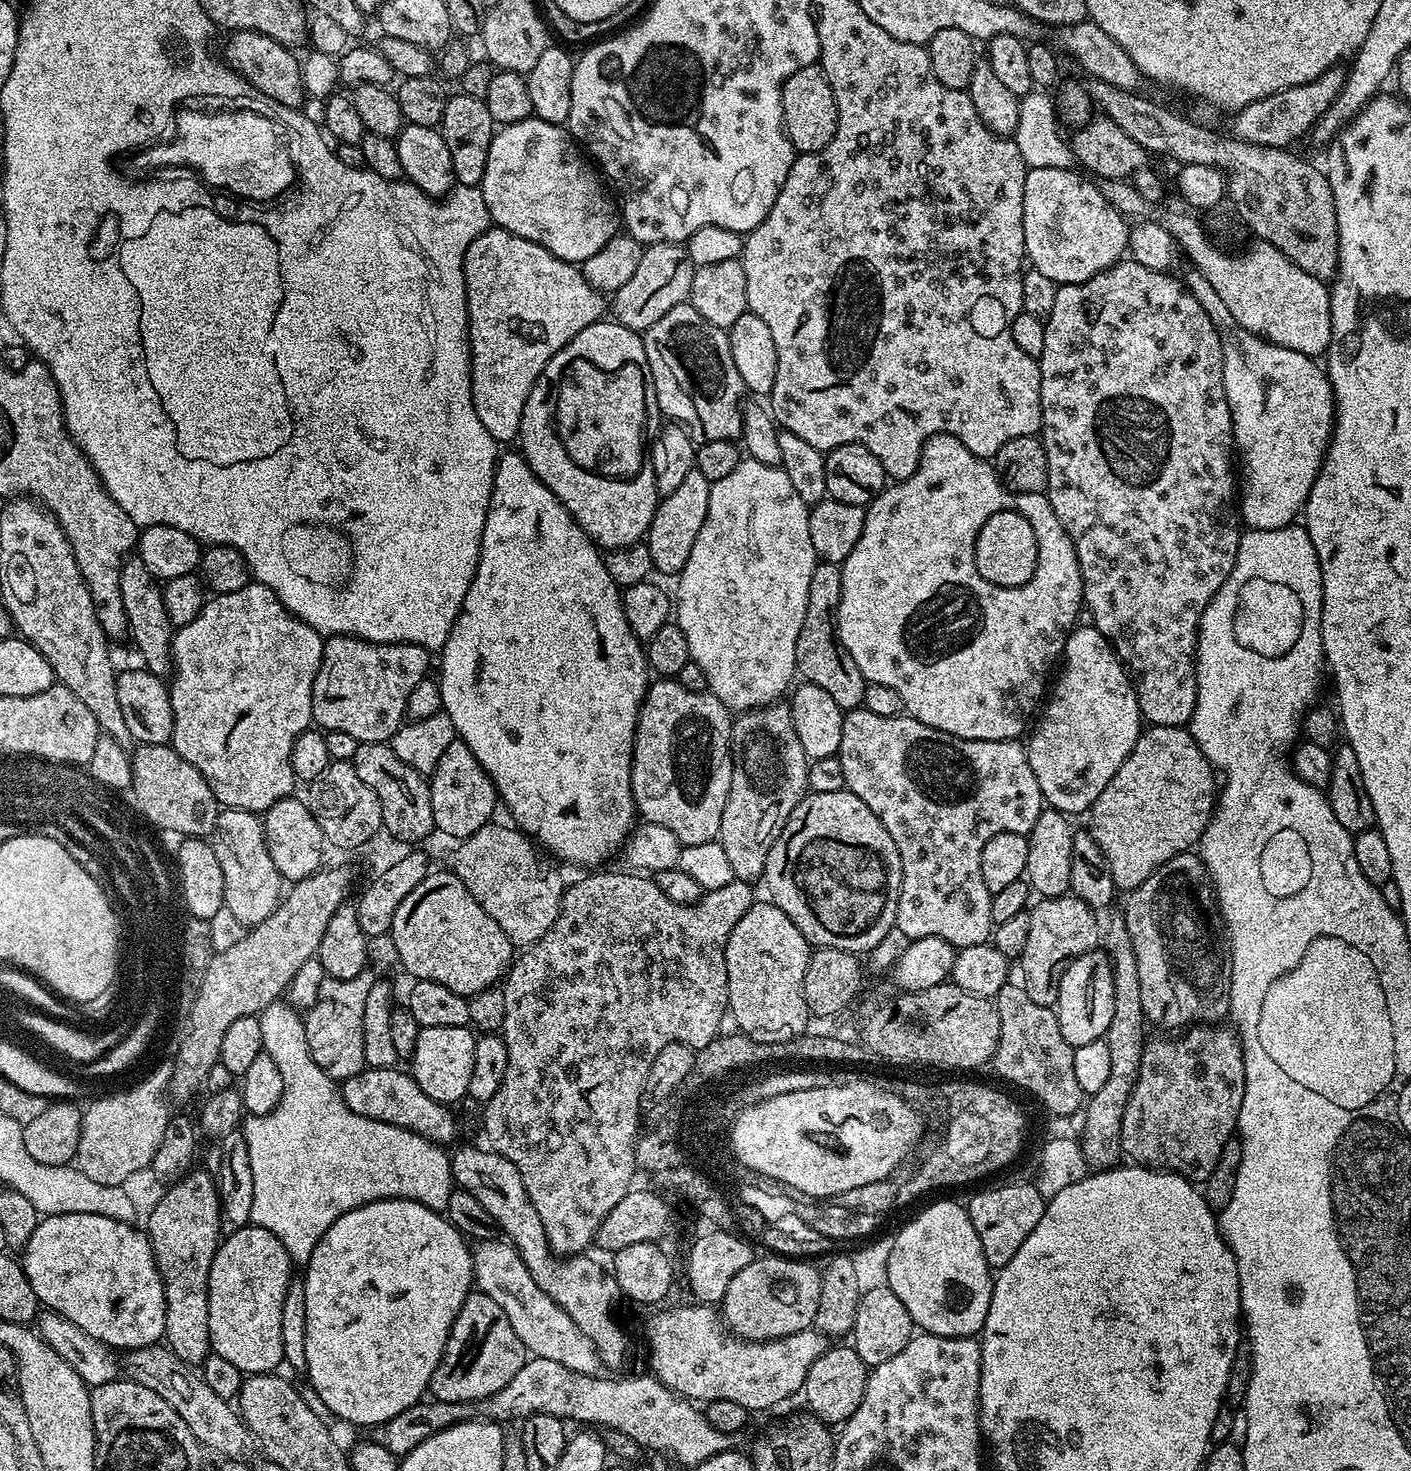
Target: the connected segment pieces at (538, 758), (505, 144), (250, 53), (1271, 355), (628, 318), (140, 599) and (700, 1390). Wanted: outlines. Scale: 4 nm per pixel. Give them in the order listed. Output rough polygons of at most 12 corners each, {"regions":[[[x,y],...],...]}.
{"regions":[[[519,451],[439,653],[443,711],[555,859],[637,827],[650,669]],[[561,125],[493,135],[495,227],[580,266],[618,204]],[[232,32],[222,60],[268,100],[299,109],[301,61],[286,44]],[[1204,275],[1251,530],[1301,515],[1336,400],[1313,357],[1247,332]],[[649,244],[610,300],[615,323],[647,332],[690,297],[684,244]],[[124,561],[118,586],[143,667],[173,671],[174,629],[156,577]],[[688,1302],[648,1320],[651,1375],[756,1414],[799,1393],[830,1347],[808,1327],[730,1334]]]}

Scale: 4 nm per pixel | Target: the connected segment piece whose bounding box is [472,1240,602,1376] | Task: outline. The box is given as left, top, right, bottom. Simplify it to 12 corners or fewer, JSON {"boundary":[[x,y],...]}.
{"boundary":[[511,1243],[473,1251],[479,1291],[494,1298],[532,1356],[583,1376],[594,1342],[538,1290]]}

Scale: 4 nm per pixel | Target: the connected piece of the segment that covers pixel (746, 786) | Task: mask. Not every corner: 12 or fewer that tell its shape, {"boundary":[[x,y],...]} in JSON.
{"boundary":[[792,709],[732,722],[719,844],[756,882],[808,787]]}

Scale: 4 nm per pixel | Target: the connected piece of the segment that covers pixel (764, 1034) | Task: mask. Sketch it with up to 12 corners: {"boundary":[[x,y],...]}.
{"boundary":[[755,901],[726,946],[728,1009],[743,1035],[807,1033],[812,946]]}

